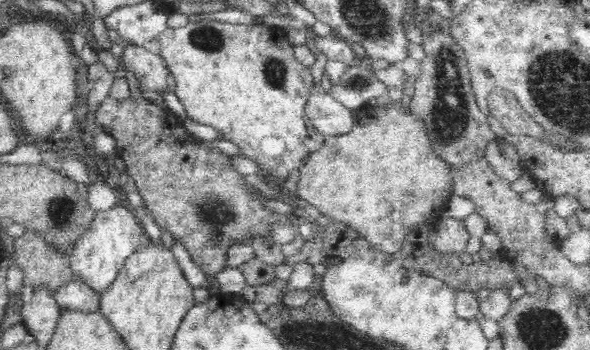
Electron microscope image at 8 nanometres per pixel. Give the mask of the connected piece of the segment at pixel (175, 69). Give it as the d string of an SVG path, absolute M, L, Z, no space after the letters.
M201 20L201 22L188 22L181 28L167 28L158 38L160 44L160 55L164 58L167 69L175 78L177 83L174 93L186 110L186 114L191 120L199 124L206 124L215 128L229 142L232 150L251 158L263 170L263 175L272 184L277 184L279 189L290 172L299 169L303 165L303 160L307 158L309 151L306 148L309 128L307 127L305 115L305 104L314 86L312 69L305 68L303 64L295 59L294 47L289 44L285 31L279 26L265 26L265 24L229 24L229 22L219 22L219 20Z

